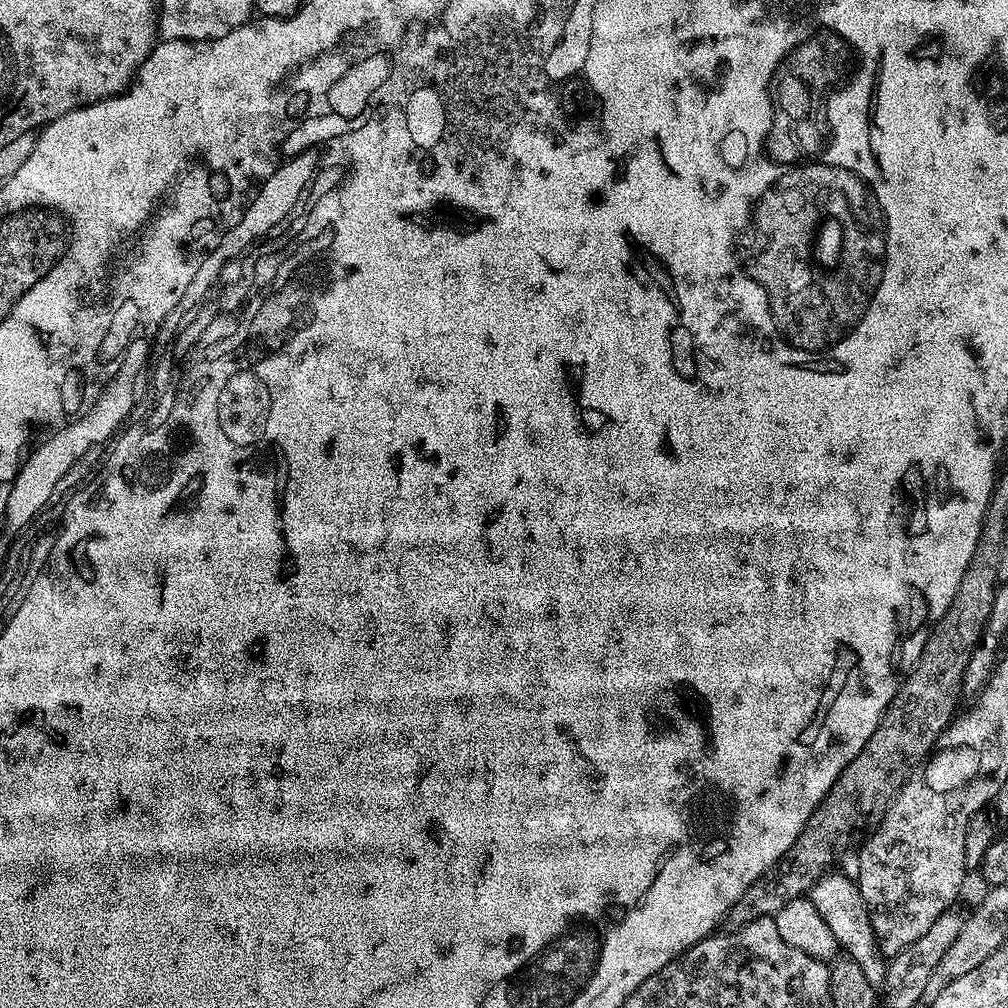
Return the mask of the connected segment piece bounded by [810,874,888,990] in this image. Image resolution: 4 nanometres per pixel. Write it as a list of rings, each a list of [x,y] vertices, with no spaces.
[[[829,874],[823,876],[812,888],[810,899],[814,910],[818,910],[822,922],[830,926],[830,934],[834,934],[839,951],[847,959],[862,966],[862,974],[866,974],[870,986],[874,986],[877,990],[883,989],[888,973],[888,960],[876,940],[872,919],[866,910],[866,902],[860,893],[859,883],[841,874]]]

